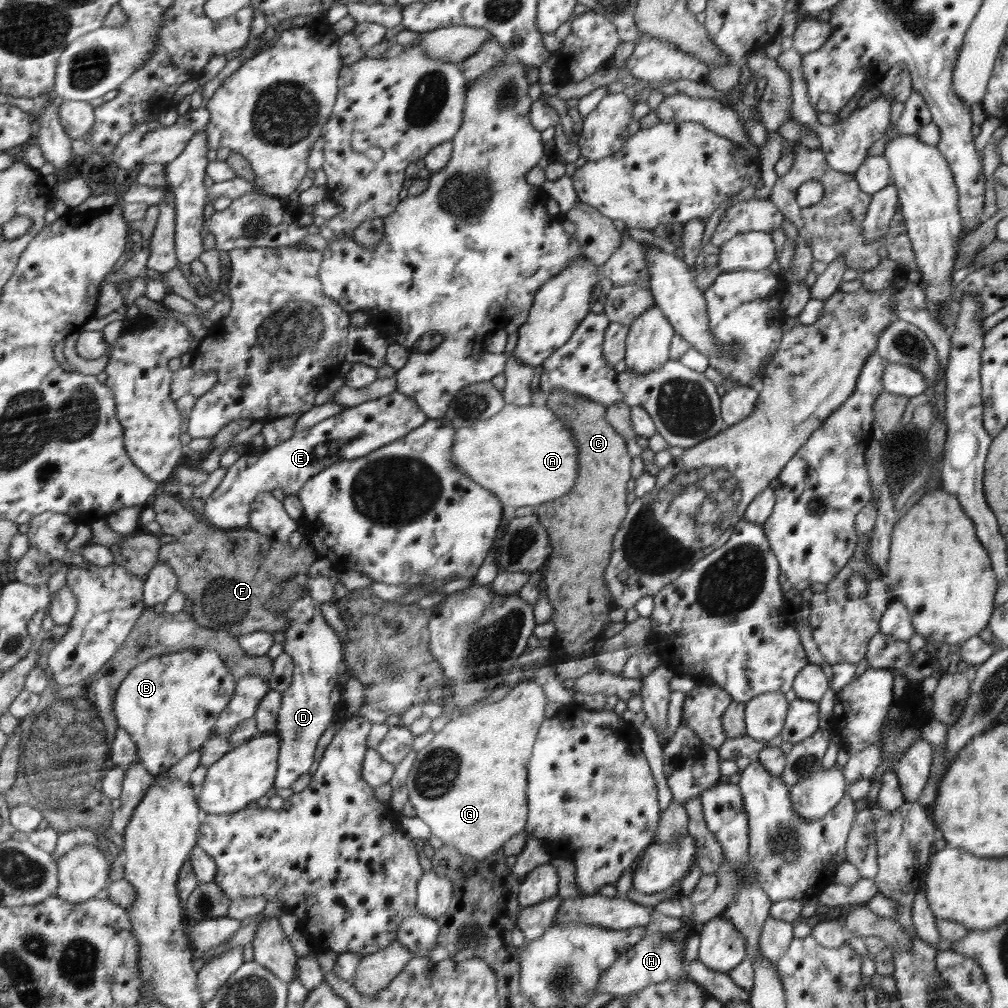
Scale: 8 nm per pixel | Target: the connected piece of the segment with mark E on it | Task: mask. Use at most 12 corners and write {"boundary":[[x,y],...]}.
{"boundary":[[397,390],[306,427],[228,468],[206,500],[221,530],[254,502],[298,495],[342,460],[403,439],[430,417]]}

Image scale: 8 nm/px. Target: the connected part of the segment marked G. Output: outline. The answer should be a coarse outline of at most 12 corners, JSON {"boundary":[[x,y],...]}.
{"boundary":[[521,681],[452,718],[406,780],[444,845],[526,830],[546,695]]}

